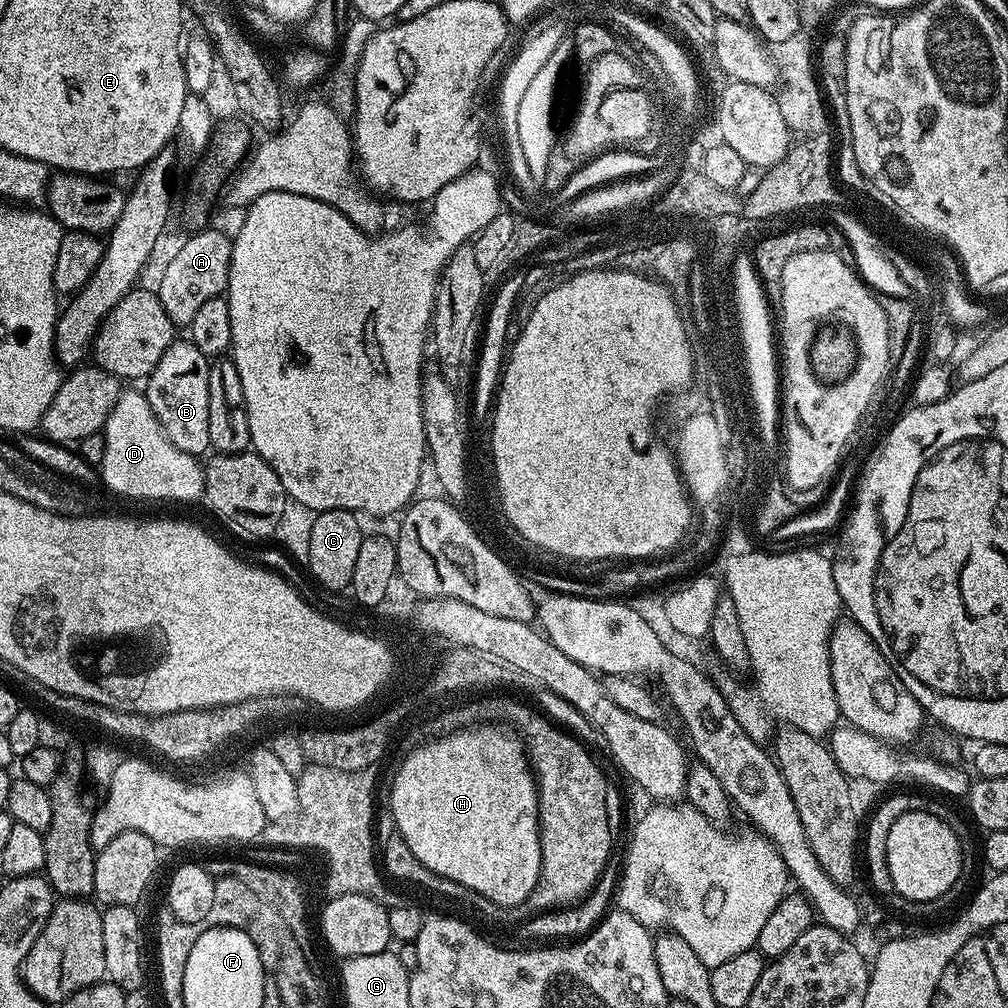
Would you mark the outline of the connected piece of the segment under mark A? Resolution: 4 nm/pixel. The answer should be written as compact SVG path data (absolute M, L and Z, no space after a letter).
M202 230L192 235L173 254L156 285L159 301L172 324L178 328L187 328L203 302L227 291L231 253L232 240L229 235L227 237L220 230Z

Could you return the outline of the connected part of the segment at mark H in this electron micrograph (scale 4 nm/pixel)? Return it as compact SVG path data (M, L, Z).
M484 722L479 726L458 728L447 736L437 736L435 740L421 743L395 769L391 809L395 831L414 850L414 858L422 862L434 874L442 878L450 878L478 894L482 894L490 902L505 910L519 909L524 900L534 890L540 877L540 799L536 793L536 778L532 774L532 766L528 763L528 753L524 751L524 741L508 726L497 726L492 722Z

